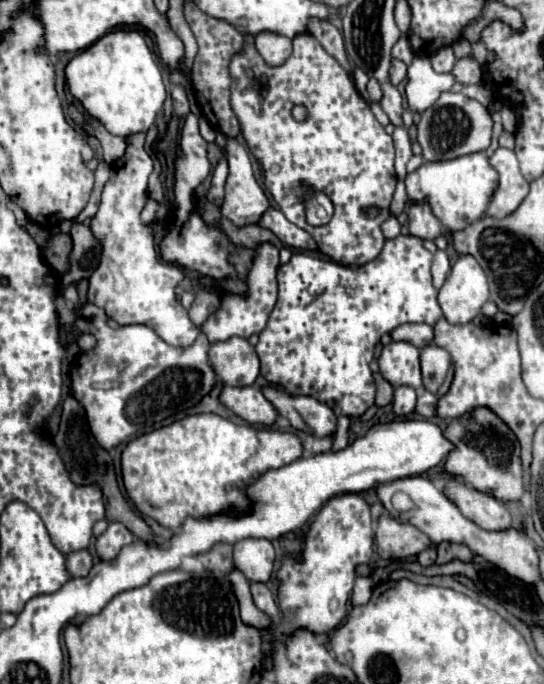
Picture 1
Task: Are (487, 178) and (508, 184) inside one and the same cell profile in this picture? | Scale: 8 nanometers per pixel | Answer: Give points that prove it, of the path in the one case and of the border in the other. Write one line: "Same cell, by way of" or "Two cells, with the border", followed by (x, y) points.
Two cells, with the border (484, 216), (488, 204), (498, 187), (499, 180), (498, 173), (489, 163), (489, 157)

